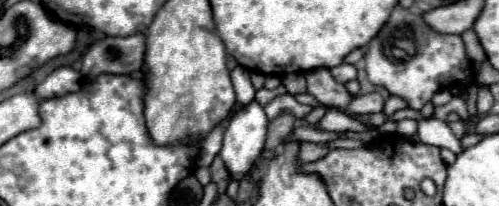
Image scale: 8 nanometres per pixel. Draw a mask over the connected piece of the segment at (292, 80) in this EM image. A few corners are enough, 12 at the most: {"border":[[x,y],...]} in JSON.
{"border":[[302,73],[286,75],[282,85],[290,95],[306,93],[306,79]]}

